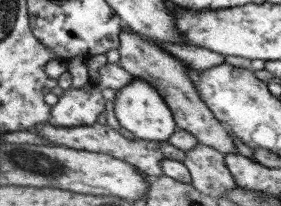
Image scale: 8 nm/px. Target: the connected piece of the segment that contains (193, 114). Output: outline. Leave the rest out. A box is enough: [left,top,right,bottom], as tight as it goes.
[116,31,237,155]

